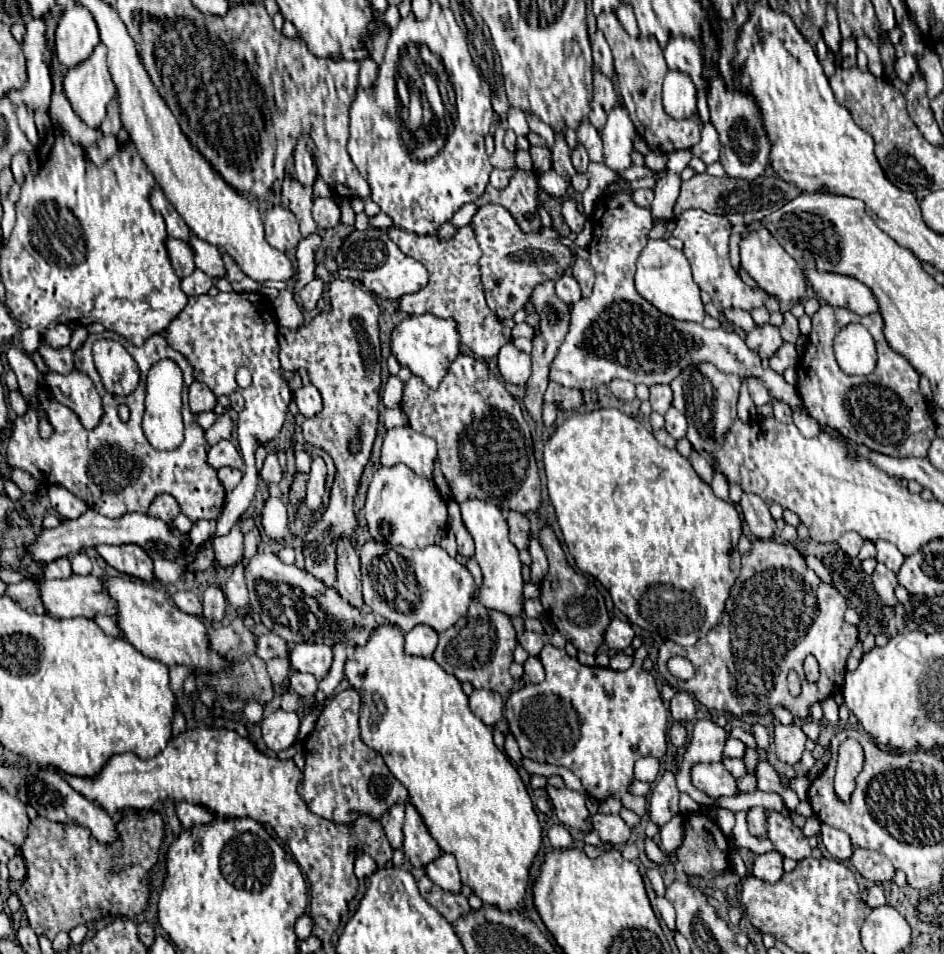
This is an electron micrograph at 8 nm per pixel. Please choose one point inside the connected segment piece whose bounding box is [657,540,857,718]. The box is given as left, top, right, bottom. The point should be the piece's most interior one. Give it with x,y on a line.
779,611

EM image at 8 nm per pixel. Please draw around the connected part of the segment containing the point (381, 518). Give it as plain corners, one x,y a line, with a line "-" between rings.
397,464
393,468
381,466
369,484
365,518
369,534
377,542
391,546
401,544
405,548
423,550
441,540
447,528
447,504
433,486
433,482
417,476
405,464

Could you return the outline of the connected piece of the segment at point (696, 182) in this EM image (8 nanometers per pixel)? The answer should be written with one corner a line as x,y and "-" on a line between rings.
695,174
691,180
681,184
677,204
675,204
675,216
679,216
683,210
689,208
701,208
709,214
721,214
721,216
743,214
745,222
753,222
753,220
763,220
771,212
779,210
783,204
787,204
787,200
793,200
797,194
799,190
789,182
781,180
779,176
761,176
749,182
749,180
735,180
729,176
715,178
709,174

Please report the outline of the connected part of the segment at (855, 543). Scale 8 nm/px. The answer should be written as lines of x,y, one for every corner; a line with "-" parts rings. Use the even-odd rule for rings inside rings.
845,532
841,538
839,538
839,546
841,550
847,554
847,556
857,556
859,554
859,548
863,546
863,538
857,534
857,532

